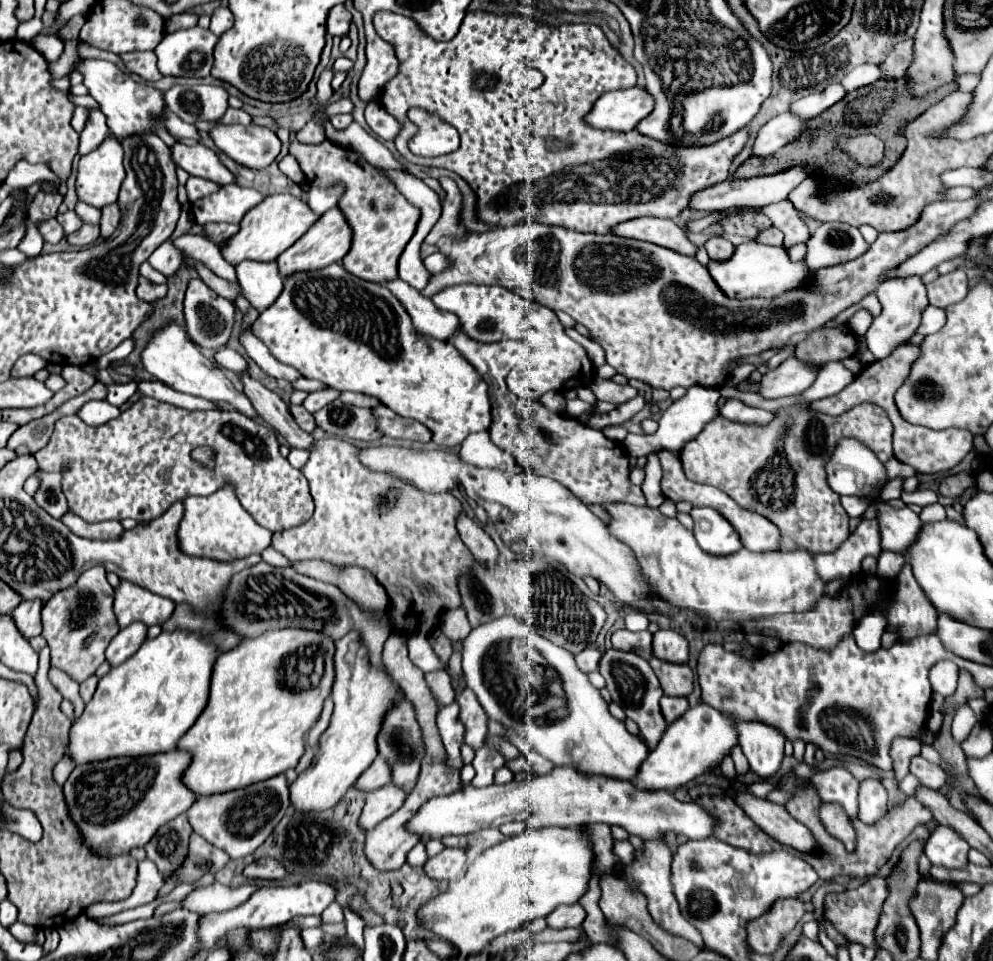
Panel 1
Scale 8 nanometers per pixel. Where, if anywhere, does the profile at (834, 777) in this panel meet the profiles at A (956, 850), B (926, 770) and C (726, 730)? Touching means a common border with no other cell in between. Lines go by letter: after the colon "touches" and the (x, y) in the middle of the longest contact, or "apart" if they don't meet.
A: apart
B: apart
C: apart

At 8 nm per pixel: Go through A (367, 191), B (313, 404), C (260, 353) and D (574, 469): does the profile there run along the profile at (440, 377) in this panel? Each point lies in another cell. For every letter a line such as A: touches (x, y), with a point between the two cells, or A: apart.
A: touches (360, 277)
B: touches (334, 389)
C: touches (274, 356)
D: touches (480, 377)

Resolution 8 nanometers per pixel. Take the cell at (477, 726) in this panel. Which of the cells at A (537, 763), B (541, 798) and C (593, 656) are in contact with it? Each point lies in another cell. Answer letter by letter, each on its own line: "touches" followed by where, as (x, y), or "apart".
A: apart
B: apart
C: apart

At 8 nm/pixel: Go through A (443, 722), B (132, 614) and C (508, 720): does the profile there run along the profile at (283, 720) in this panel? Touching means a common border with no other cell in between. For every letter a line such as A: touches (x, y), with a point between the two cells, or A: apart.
A: apart
B: apart
C: apart

